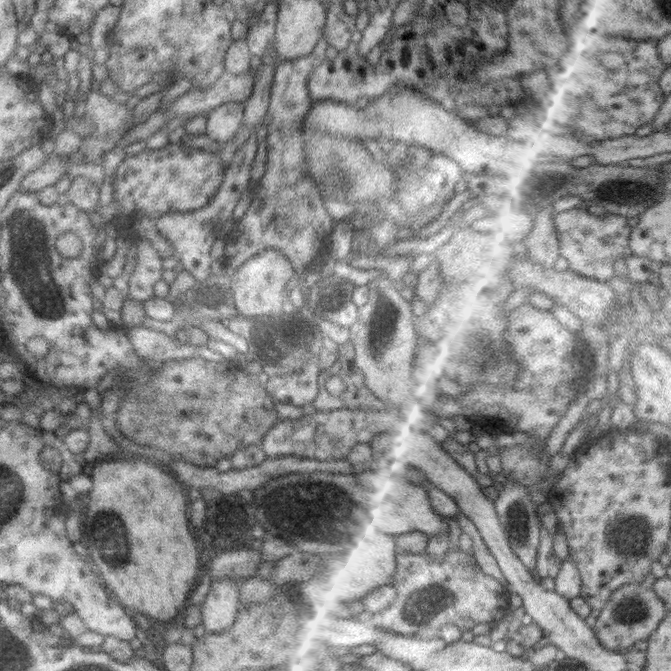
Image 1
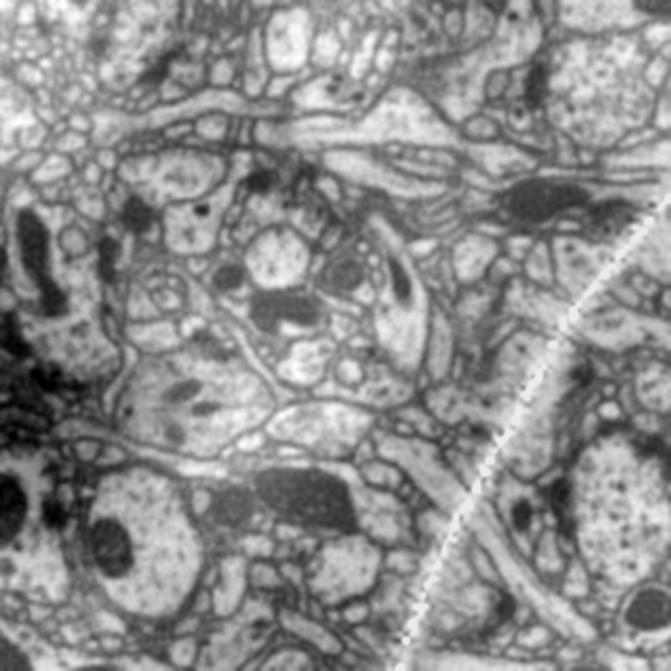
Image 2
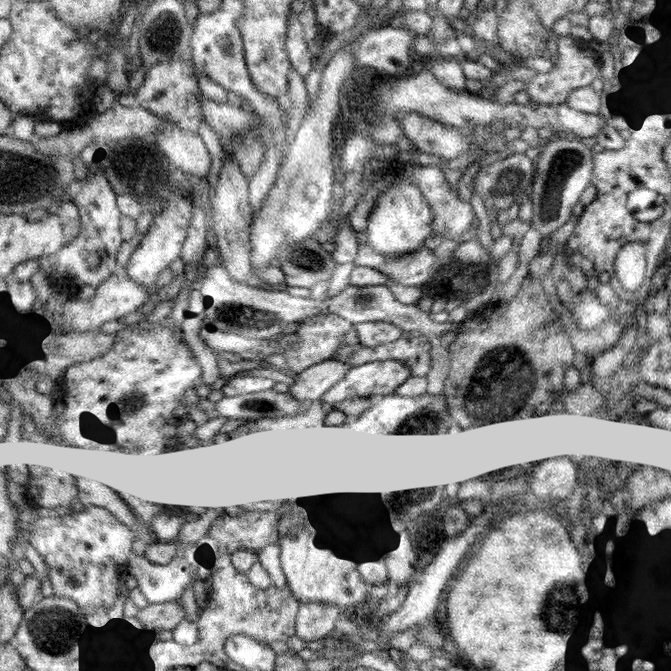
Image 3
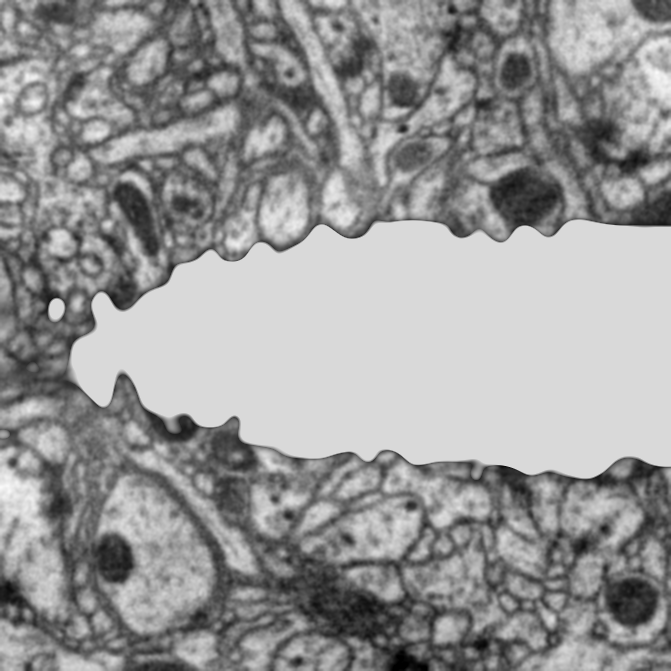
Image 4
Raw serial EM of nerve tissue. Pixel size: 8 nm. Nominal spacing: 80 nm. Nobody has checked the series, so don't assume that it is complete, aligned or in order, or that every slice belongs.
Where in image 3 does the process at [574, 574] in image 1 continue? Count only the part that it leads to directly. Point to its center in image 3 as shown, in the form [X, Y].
[168, 616]

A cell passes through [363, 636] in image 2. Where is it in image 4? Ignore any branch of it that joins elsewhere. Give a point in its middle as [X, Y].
[461, 583]

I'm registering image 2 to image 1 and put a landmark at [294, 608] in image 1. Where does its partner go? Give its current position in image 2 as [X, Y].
[289, 591]

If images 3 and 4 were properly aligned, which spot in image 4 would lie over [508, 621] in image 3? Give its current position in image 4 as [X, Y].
[159, 569]

